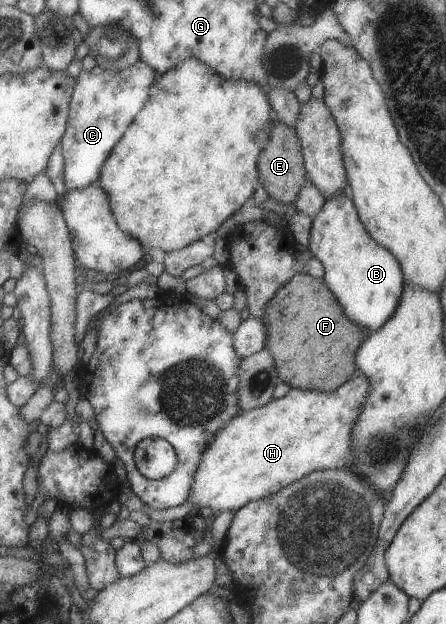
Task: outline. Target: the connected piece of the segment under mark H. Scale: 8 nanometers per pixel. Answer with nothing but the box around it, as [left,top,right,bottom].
[188,374,370,513]

